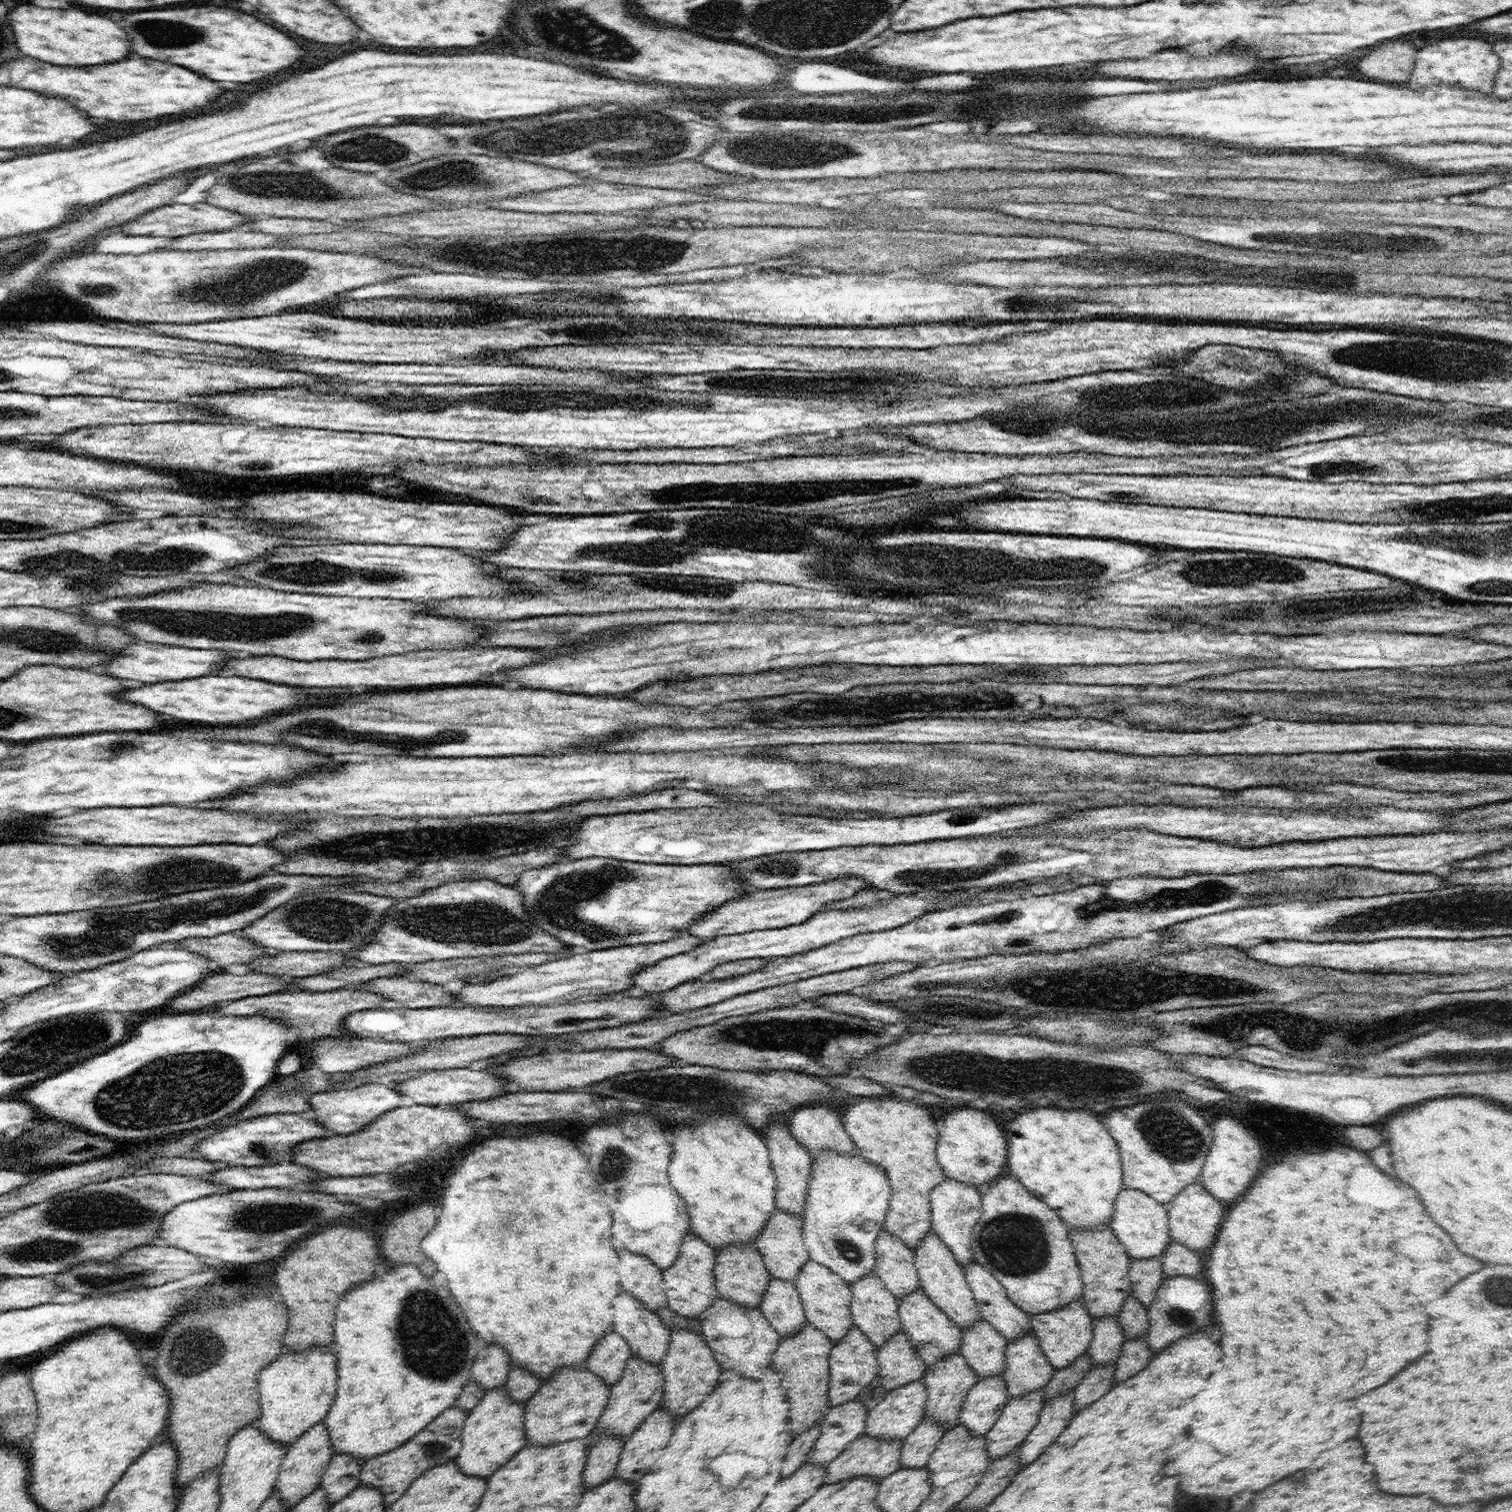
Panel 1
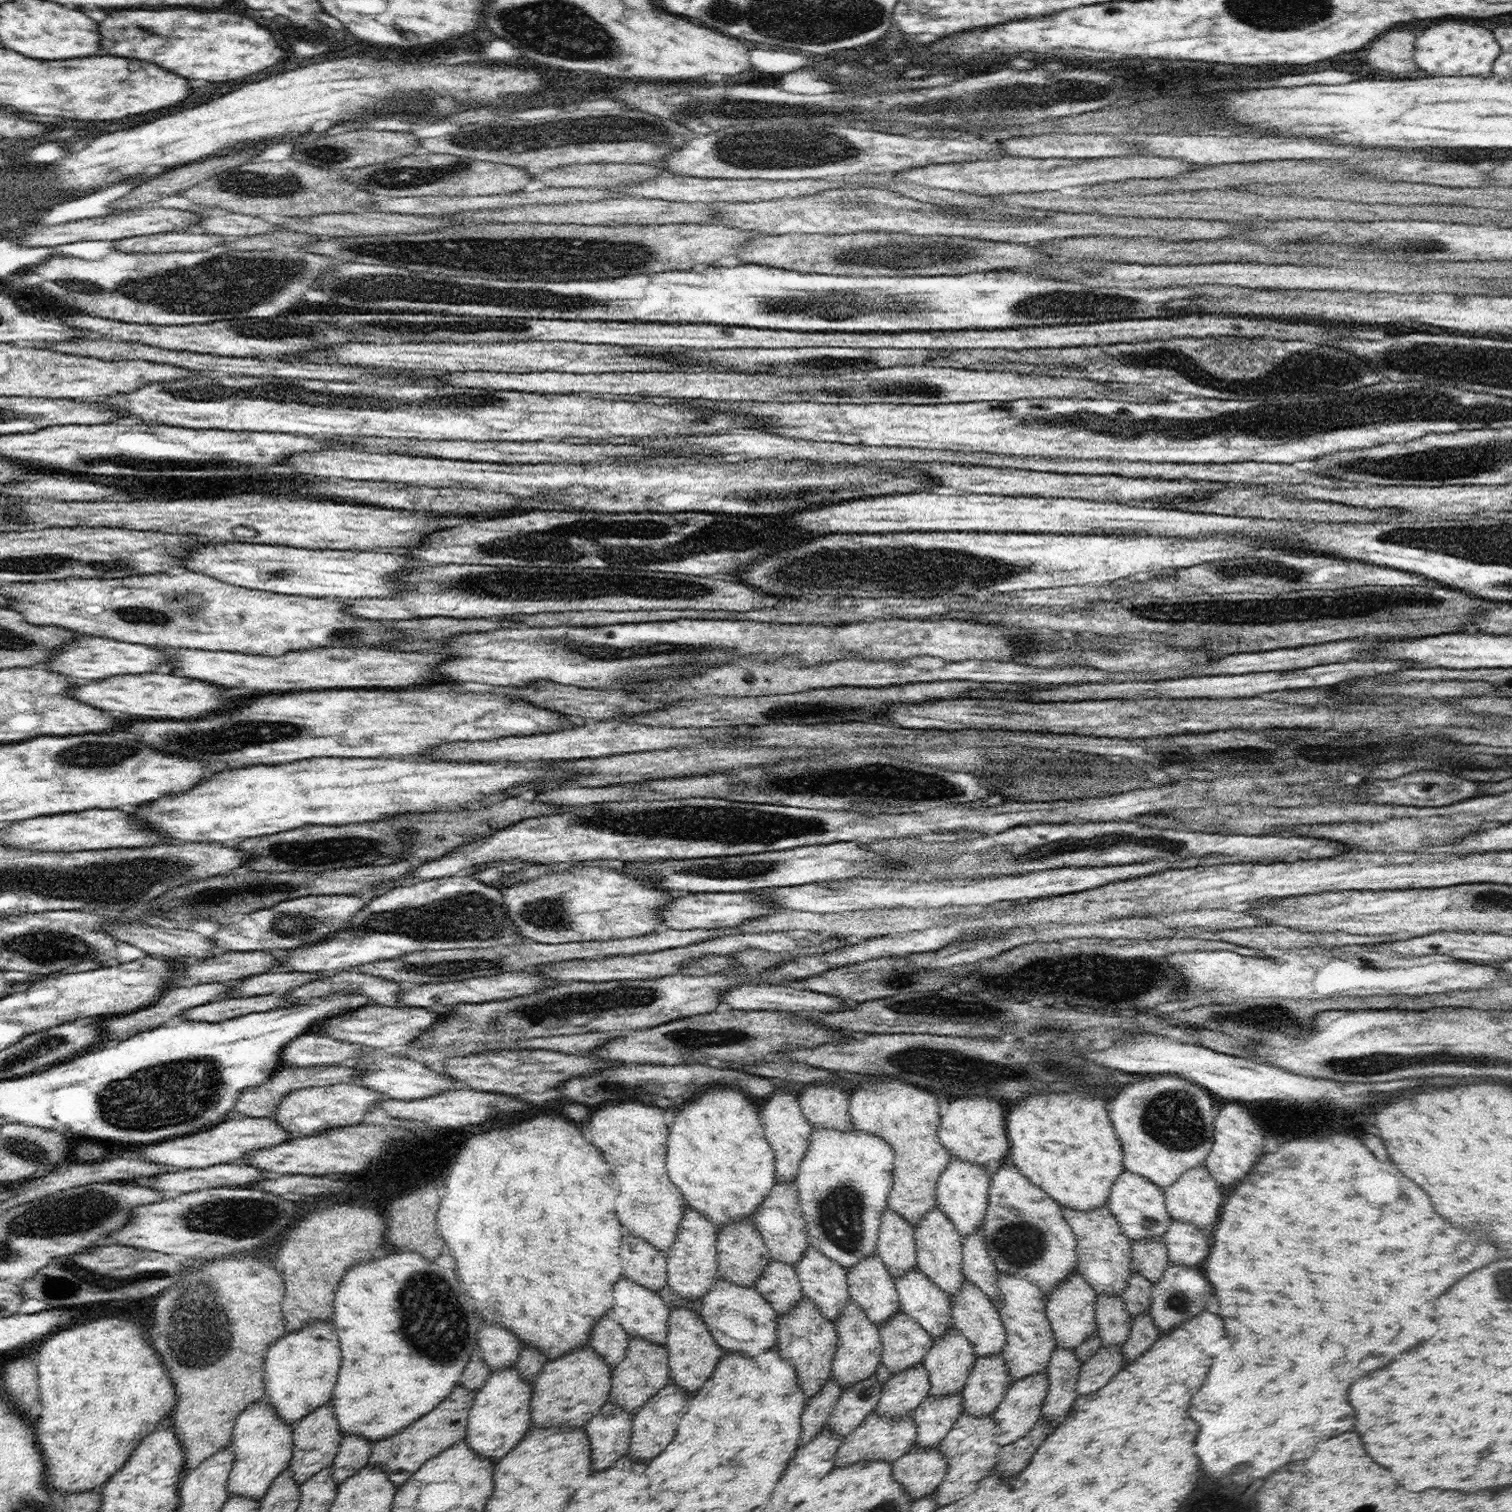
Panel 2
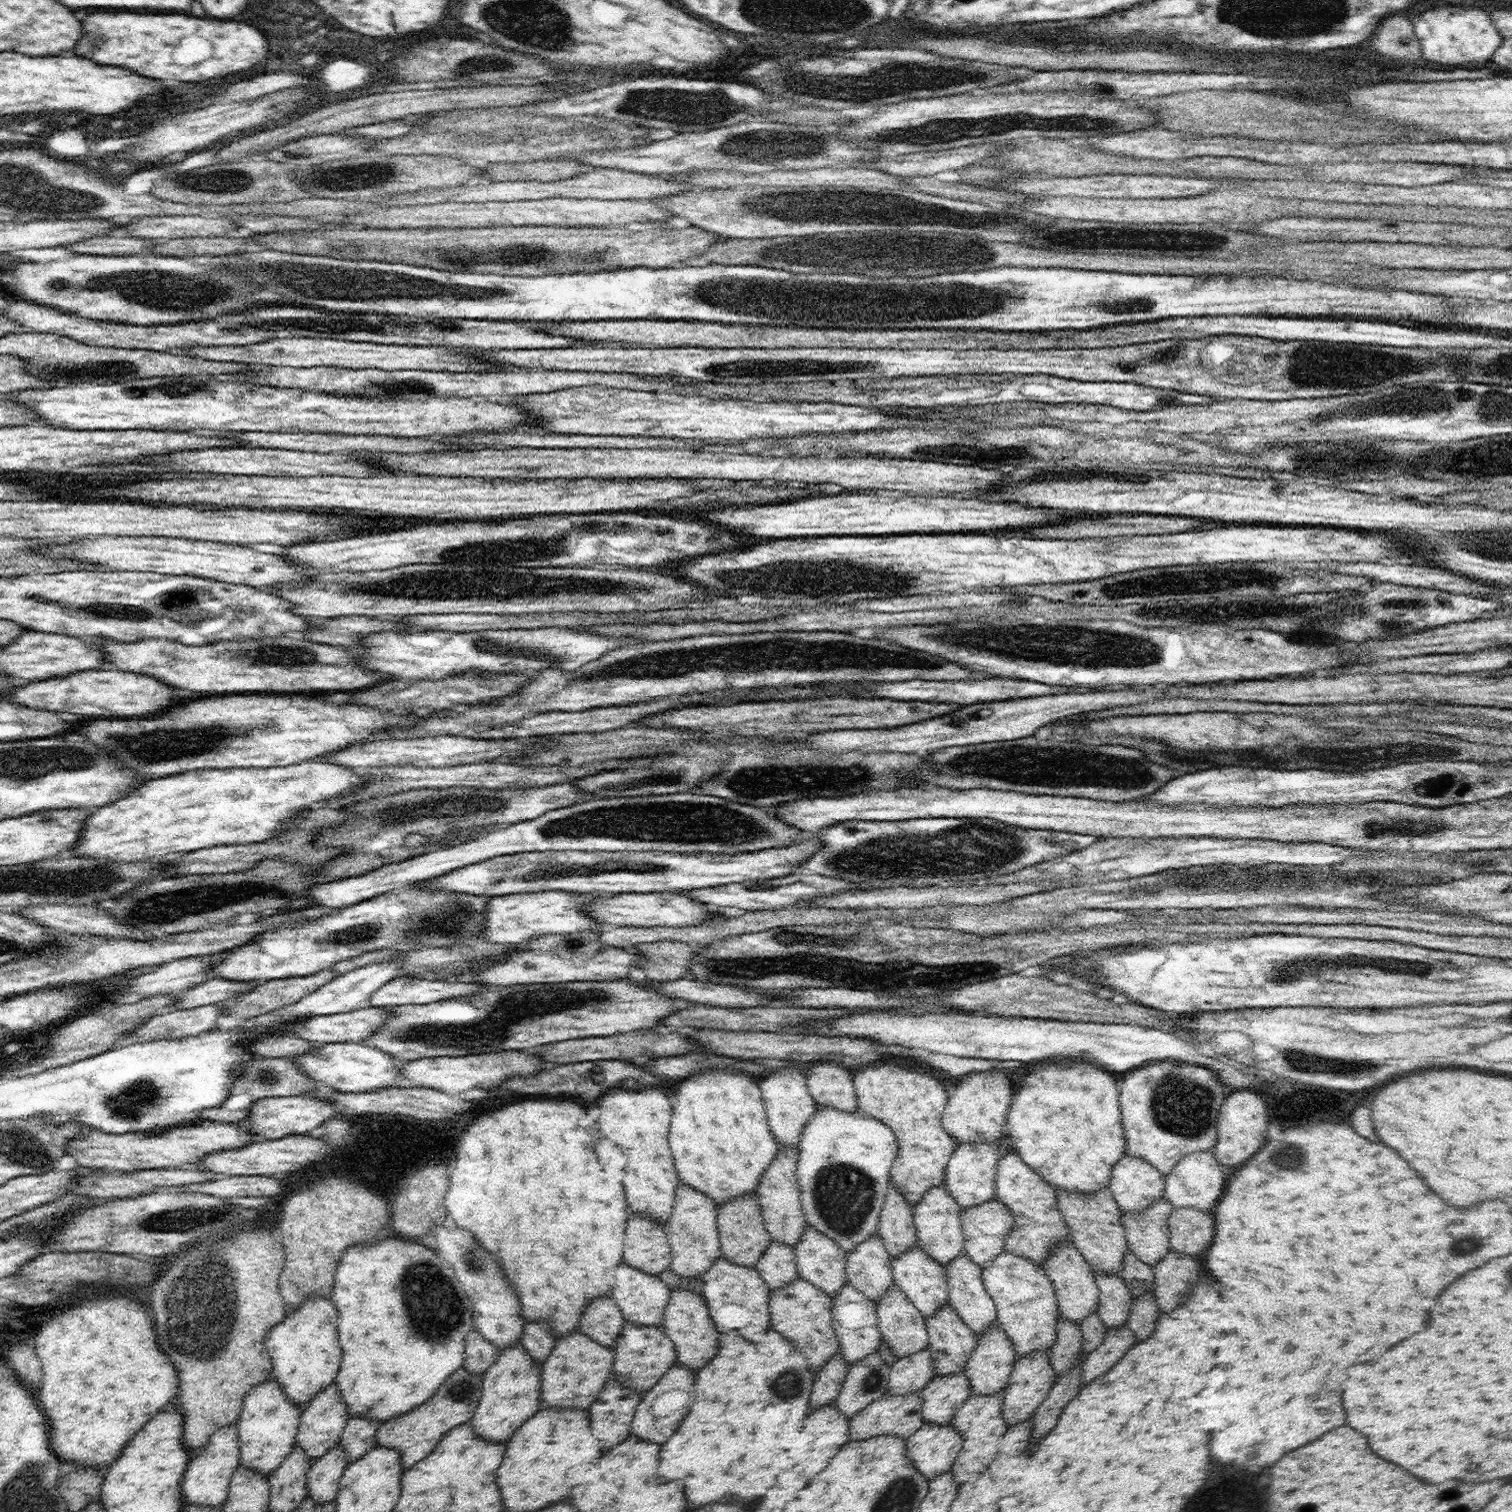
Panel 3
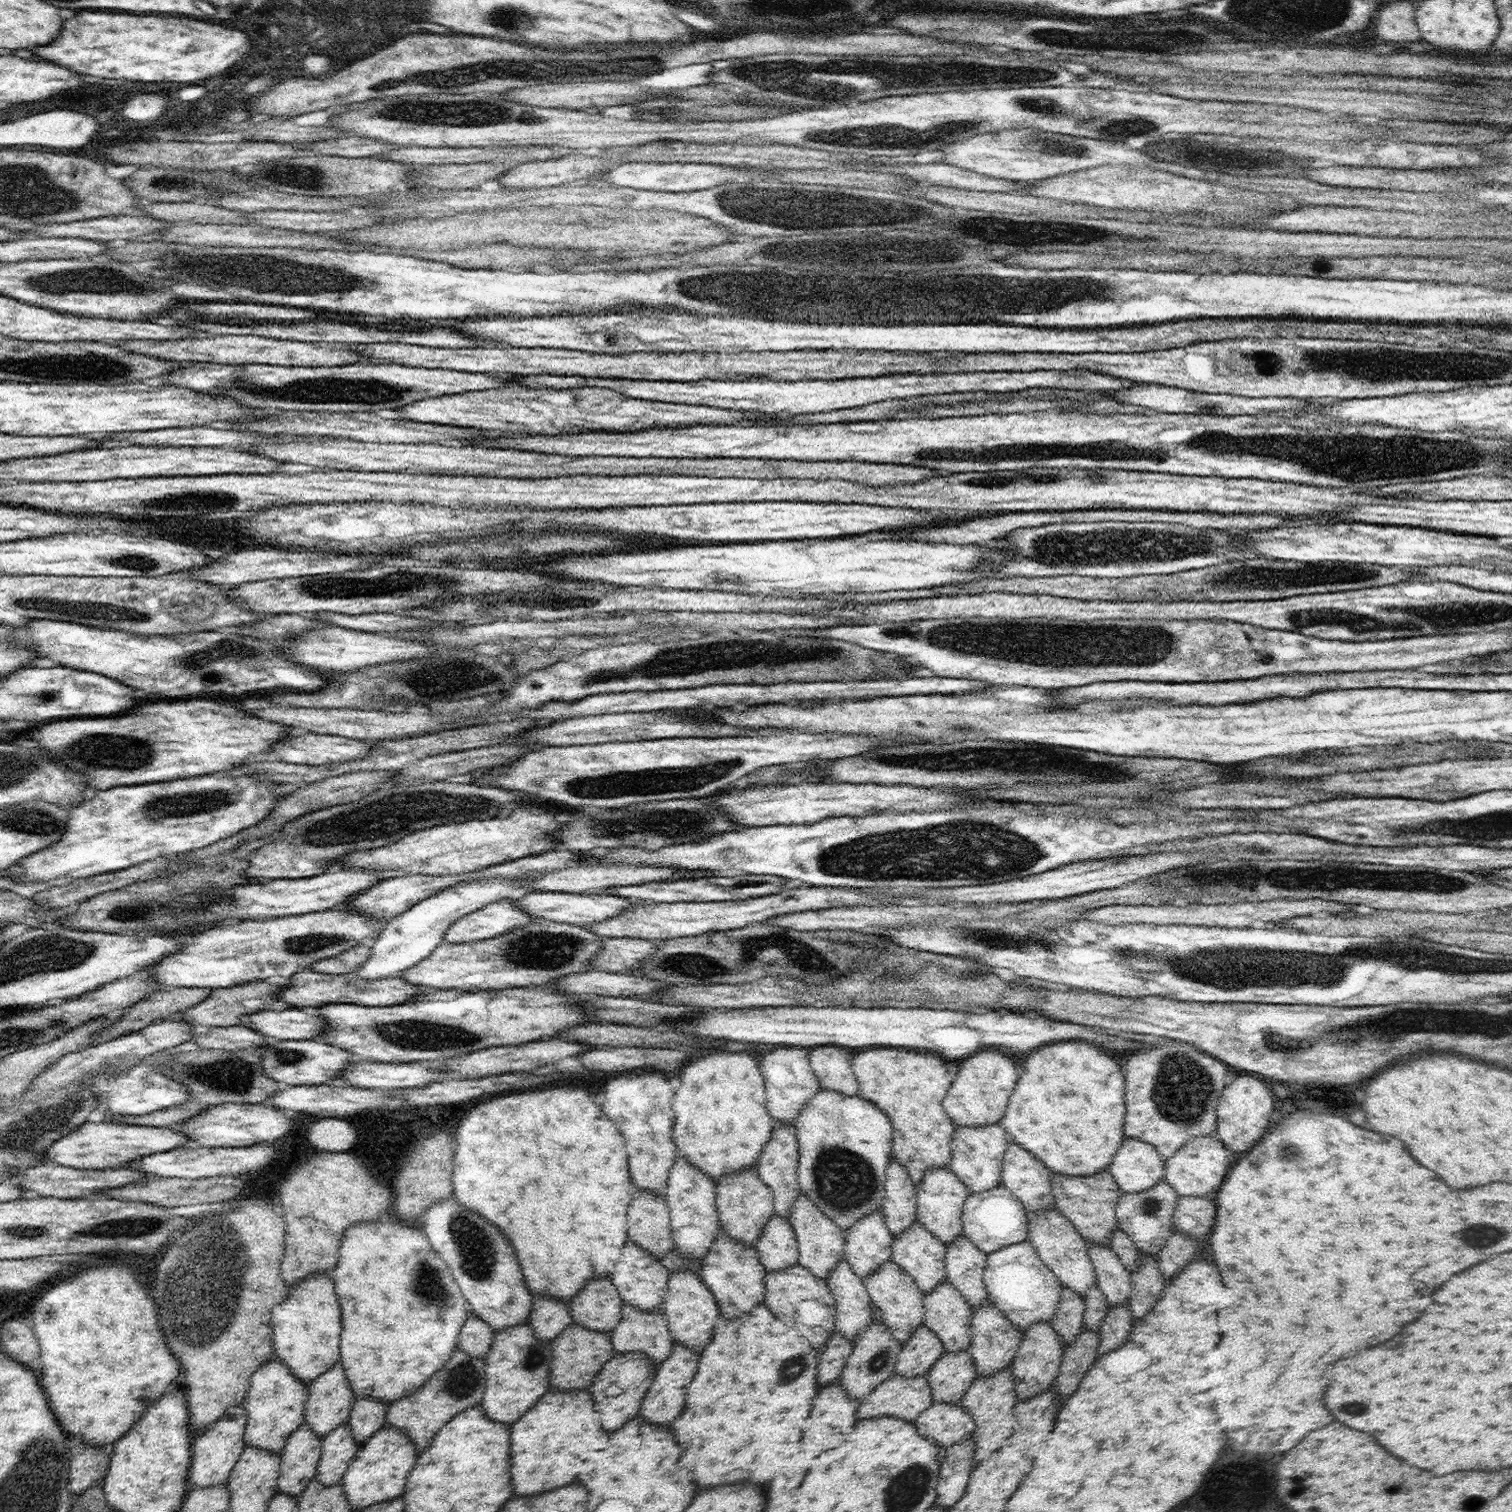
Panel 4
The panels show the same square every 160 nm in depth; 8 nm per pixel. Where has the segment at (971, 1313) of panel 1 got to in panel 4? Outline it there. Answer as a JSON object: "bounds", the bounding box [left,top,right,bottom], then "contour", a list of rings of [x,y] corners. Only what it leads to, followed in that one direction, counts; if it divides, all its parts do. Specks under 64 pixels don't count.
{"bounds":[917,1167,970,1246],"contour":[[[932,1167],[924,1173],[920,1185],[917,1186],[917,1215],[920,1221],[932,1234],[948,1246],[958,1235],[963,1234],[961,1214],[963,1204],[970,1192],[949,1167]]]}

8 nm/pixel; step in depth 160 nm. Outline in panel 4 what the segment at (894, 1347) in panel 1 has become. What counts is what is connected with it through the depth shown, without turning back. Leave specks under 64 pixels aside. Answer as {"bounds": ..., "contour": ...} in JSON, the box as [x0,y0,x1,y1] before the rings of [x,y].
{"bounds":[863,1260,925,1346],"contour":[[[892,1260],[881,1264],[863,1280],[863,1283],[873,1304],[882,1310],[882,1319],[886,1323],[886,1329],[904,1346],[916,1328],[923,1325],[925,1296],[922,1291],[919,1291],[914,1279]]]}

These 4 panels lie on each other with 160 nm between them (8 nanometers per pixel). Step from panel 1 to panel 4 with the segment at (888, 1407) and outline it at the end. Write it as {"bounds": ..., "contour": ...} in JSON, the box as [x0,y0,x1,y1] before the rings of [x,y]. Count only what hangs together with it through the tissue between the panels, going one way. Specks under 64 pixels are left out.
{"bounds":[894,1325,944,1377],"contour":[[[922,1325],[910,1335],[898,1353],[894,1373],[903,1377],[927,1374],[944,1352],[940,1337],[936,1336],[932,1329]]]}

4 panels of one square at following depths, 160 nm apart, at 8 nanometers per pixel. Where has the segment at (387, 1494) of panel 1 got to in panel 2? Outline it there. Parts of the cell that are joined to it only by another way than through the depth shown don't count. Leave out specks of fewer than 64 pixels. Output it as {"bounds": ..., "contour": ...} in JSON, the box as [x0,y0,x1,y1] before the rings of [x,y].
{"bounds":[369,1384,475,1489],"contour":[[[459,1384],[427,1415],[415,1420],[397,1435],[373,1442],[369,1464],[382,1467],[392,1484],[399,1489],[428,1460],[450,1448],[466,1436],[469,1412],[475,1401],[475,1392]]]}

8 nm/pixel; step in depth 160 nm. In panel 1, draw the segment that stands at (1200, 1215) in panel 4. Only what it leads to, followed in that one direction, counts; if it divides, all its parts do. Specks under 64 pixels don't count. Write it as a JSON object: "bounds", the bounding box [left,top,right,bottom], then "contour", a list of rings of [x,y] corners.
{"bounds":[1161,1240,1202,1279],"contour":[[[1171,1240],[1161,1257],[1164,1278],[1184,1275],[1198,1279],[1202,1272],[1202,1254]]]}

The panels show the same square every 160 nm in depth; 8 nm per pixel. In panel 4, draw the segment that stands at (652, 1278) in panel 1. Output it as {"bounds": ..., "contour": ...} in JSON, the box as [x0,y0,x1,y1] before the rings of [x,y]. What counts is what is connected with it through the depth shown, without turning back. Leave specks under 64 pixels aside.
{"bounds":[628,1192,675,1258],"contour":[[[636,1192],[628,1208],[630,1240],[640,1244],[649,1254],[662,1258],[675,1246],[670,1223],[669,1206],[665,1198],[654,1192]]]}

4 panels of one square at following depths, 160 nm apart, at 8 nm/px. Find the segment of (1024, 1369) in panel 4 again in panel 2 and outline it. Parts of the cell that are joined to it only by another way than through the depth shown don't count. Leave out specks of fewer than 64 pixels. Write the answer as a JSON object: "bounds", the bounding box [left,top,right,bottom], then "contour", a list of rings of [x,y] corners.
{"bounds":[992,1373,1048,1445],"contour":[[[1036,1373],[1013,1381],[1004,1400],[992,1414],[999,1428],[997,1439],[1001,1445],[1016,1442],[1030,1432],[1042,1416],[1048,1387],[1047,1373]]]}

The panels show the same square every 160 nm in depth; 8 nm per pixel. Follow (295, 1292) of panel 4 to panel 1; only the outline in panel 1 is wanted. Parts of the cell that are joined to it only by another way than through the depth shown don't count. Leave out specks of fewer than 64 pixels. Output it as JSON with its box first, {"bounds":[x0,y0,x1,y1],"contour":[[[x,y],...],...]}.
{"bounds":[256,1346,336,1446],"contour":[[[330,1346],[324,1348],[310,1348],[308,1352],[285,1353],[274,1364],[268,1364],[264,1372],[260,1372],[258,1380],[259,1401],[261,1413],[256,1420],[260,1430],[270,1439],[281,1445],[290,1446],[296,1439],[304,1434],[310,1427],[323,1421],[334,1402],[336,1396],[336,1356],[330,1352]]]}

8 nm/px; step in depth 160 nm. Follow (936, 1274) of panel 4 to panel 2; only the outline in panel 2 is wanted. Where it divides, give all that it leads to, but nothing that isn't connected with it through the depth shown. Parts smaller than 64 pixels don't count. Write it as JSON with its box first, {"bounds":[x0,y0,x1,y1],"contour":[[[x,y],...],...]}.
{"bounds":[895,1266,954,1342],"contour":[[[916,1266],[911,1271],[895,1279],[895,1289],[898,1293],[901,1310],[911,1316],[924,1331],[928,1332],[933,1342],[939,1339],[950,1328],[954,1328],[951,1315],[951,1298],[936,1283]]]}

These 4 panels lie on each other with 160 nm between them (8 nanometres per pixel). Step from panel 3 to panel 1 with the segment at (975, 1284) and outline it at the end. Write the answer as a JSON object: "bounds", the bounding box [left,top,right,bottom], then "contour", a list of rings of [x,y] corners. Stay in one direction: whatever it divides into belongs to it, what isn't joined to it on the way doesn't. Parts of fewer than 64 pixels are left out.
{"bounds":[959,1319,1007,1380],"contour":[[[978,1319],[972,1328],[963,1330],[959,1352],[978,1375],[979,1380],[1004,1372],[1007,1347],[1003,1336],[986,1319]]]}

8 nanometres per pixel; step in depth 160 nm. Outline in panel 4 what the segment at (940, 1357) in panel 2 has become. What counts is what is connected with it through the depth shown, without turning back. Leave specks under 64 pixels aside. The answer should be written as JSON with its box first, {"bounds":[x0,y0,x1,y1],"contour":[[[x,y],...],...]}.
{"bounds":[923,1281,973,1353],"contour":[[[944,1281],[927,1292],[924,1306],[923,1325],[940,1337],[944,1353],[968,1348],[973,1308],[952,1283]]]}

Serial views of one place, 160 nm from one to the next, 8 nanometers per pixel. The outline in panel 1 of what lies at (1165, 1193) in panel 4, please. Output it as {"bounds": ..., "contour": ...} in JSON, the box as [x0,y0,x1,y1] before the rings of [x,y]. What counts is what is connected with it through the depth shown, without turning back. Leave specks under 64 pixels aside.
{"bounds":[1129,1258,1164,1308],"contour":[[[1161,1258],[1134,1259],[1129,1272],[1131,1294],[1146,1308],[1154,1300],[1156,1291],[1163,1283],[1164,1274]]]}

